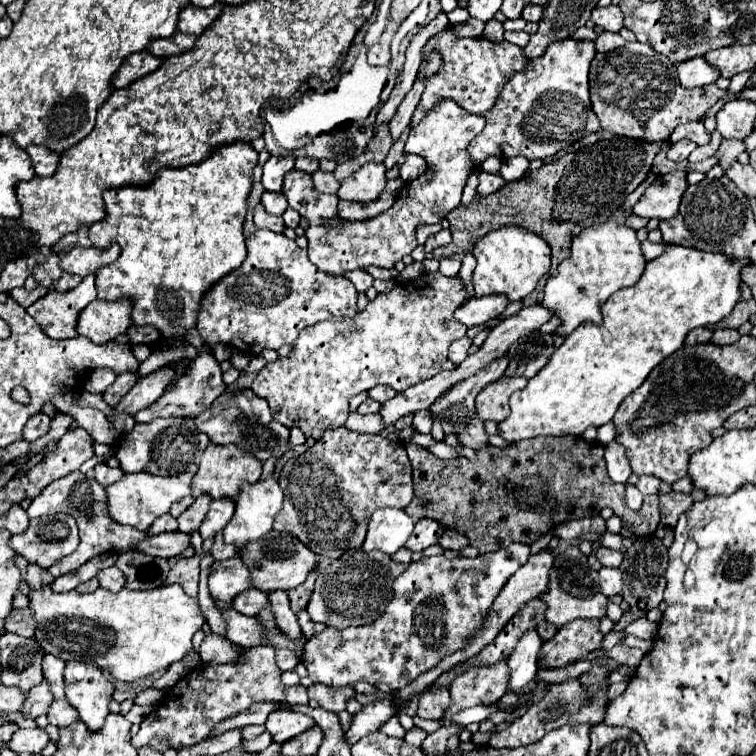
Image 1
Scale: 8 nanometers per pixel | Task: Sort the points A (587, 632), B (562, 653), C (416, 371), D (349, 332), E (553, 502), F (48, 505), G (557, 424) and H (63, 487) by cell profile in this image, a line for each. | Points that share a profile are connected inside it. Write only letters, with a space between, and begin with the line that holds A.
A B
C D
E
F H
G

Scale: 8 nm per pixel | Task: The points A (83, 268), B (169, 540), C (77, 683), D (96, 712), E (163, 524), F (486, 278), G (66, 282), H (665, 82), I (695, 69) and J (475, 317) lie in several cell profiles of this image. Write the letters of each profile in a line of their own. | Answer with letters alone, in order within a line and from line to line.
A
B
C D
E
F
G
H
I
J

